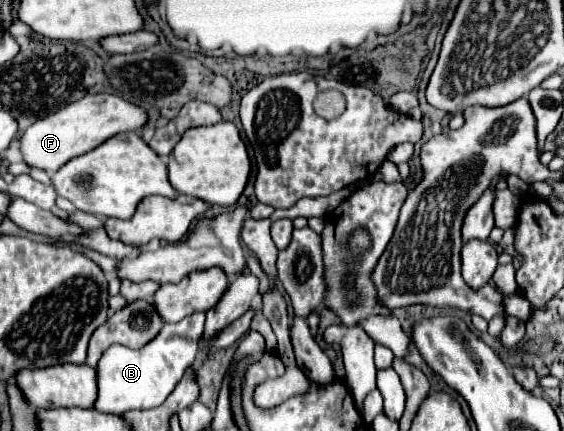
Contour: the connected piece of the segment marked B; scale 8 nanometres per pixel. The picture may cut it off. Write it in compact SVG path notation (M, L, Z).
M193 313L179 323L163 325L161 333L137 351L123 345L111 345L105 349L97 363L97 399L93 409L121 415L125 411L161 405L183 377L183 371L195 361L199 351L197 341L203 335L203 323L205 313Z

